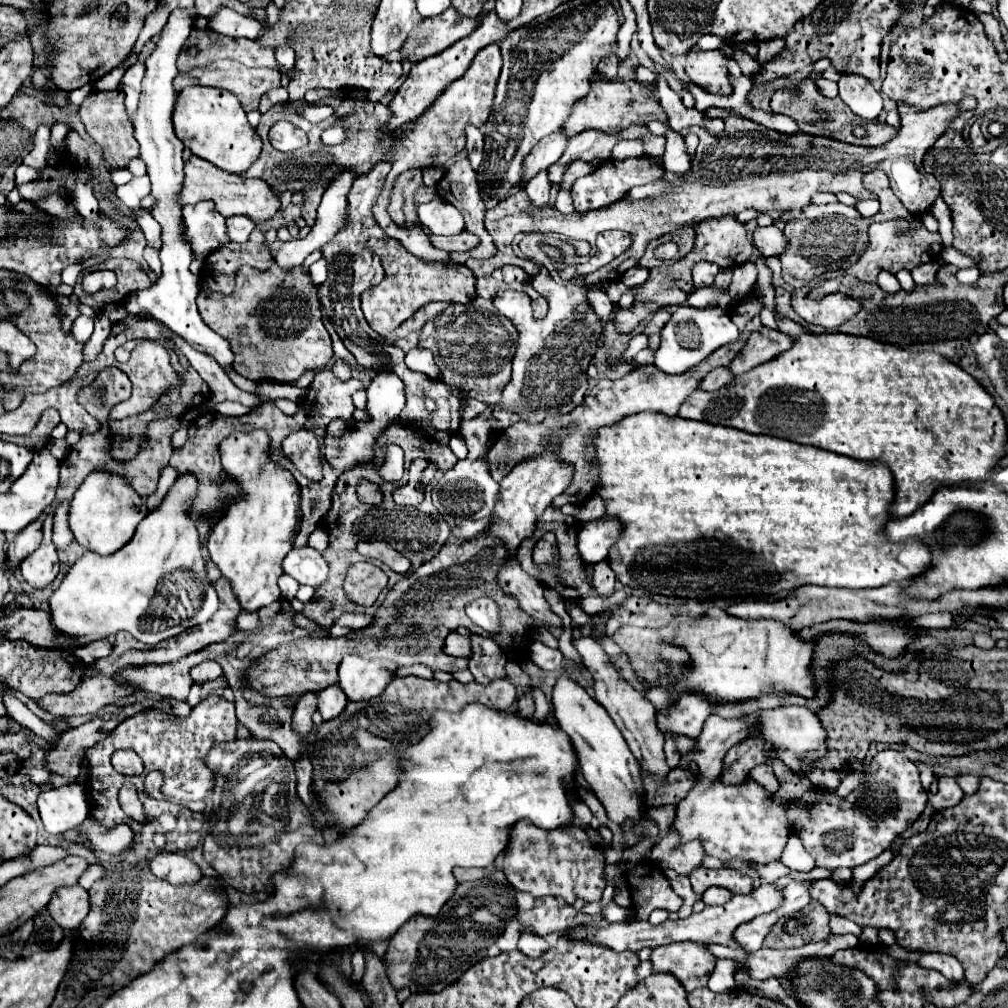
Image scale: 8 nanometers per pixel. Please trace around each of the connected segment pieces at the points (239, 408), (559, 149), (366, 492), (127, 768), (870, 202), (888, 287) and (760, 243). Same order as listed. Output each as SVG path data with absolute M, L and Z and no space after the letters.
M226 402L218 405L218 412L223 413L223 415L235 415L235 417L239 417L239 415L245 415L245 413L249 413L251 409L247 409L247 407L243 407L240 403L231 403L226 406Z
M563 131L551 133L549 137L541 139L541 143L537 143L537 147L533 147L533 155L529 155L529 171L525 171L525 179L523 183L527 183L537 171L551 167L565 151L567 147L567 137Z
M359 481L359 485L357 485L357 495L359 495L359 499L365 501L365 503L371 503L371 505L381 503L381 491L379 491L379 485L375 485L375 483Z
M117 751L117 771L123 775L141 775L143 773L143 761L135 751Z
M867 199L867 201L857 201L857 211L863 217L873 217L879 211L879 201L877 199Z
M885 271L879 273L877 285L879 285L883 291L887 291L887 293L895 293L895 291L899 291L899 287L901 287L899 281L897 281L897 277L895 277L895 275L889 275L889 273L885 273Z
M775 225L771 227L757 227L753 231L753 243L755 247L759 249L761 255L765 257L771 257L771 255L781 255L785 245L787 245L787 239L783 235L783 231Z

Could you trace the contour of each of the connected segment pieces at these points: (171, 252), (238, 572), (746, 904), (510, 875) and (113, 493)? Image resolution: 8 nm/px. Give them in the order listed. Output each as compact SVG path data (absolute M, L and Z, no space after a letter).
M175 9L169 15L169 21L161 33L161 39L153 51L153 55L145 61L145 79L143 79L143 93L139 101L139 109L133 117L135 127L135 139L141 147L139 159L147 165L147 177L151 179L151 195L155 197L155 205L151 209L151 215L161 225L161 261L163 261L163 273L161 277L151 283L147 289L133 291L125 297L125 307L129 313L137 315L149 315L161 323L165 323L169 329L179 333L183 339L187 339L195 349L205 351L217 359L221 367L233 363L233 353L229 351L229 343L219 337L215 331L211 331L195 305L195 297L199 293L199 277L195 277L189 271L191 265L191 241L185 235L187 227L183 223L183 203L181 203L181 191L183 191L183 143L177 141L177 135L173 131L171 113L173 103L177 99L177 93L173 89L173 79L177 77L177 55L181 47L185 45L185 39L189 37L193 19L197 17L197 11L181 11Z
M253 429L249 433L233 431L219 445L219 453L221 453L221 463L223 463L223 471L225 471L227 479L231 483L235 483L235 487L239 489L239 493L243 497L239 495L239 497L225 501L225 513L211 527L211 533L207 539L207 549L209 549L211 561L217 563L223 577L227 577L231 581L235 595L239 595L237 599L239 599L241 607L245 611L257 611L279 599L277 579L283 575L281 561L293 549L293 543L295 543L295 537L297 537L299 525L301 525L301 519L299 519L301 517L301 487L285 467L279 467L273 461L271 437L267 435L265 429Z
M763 883L755 888L749 895L733 895L733 899L721 907L705 907L701 913L693 913L687 919L677 919L677 921L663 921L659 925L651 925L649 921L623 921L623 923L611 923L607 927L577 927L569 935L573 937L589 937L595 943L605 943L605 947L613 947L615 951L639 951L643 947L659 947L659 945L669 945L675 941L697 941L697 943L721 943L732 949L741 947L734 941L733 932L741 923L747 923L749 919L755 919L757 915L771 911L773 907L781 905L783 901L782 888L778 888L773 883Z
M519 821L511 827L509 845L503 853L503 871L515 889L527 891L533 897L561 897L569 905L579 897L585 901L601 899L605 887L603 867L603 849L597 849L587 839L585 831L571 823L567 827L545 831L529 821Z
M93 471L83 485L77 489L69 507L69 527L75 539L89 551L99 555L111 555L123 547L131 537L135 527L147 515L147 507L141 495L129 485L129 481L119 473Z

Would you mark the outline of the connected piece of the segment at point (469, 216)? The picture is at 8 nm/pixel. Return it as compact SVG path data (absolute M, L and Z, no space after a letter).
M467 157L457 159L449 165L445 177L437 185L437 193L453 203L465 217L465 229L475 233L481 243L475 251L469 253L451 253L451 259L457 263L465 263L469 257L489 257L495 253L493 239L489 239L483 219L485 219L485 203L477 195L477 173L471 169Z

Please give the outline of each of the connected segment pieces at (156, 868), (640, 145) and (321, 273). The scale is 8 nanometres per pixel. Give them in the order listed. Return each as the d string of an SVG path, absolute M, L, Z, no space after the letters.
M161 851L149 861L149 869L155 877L165 879L173 885L185 885L185 883L199 883L203 873L201 869L187 857L177 853Z
M629 139L629 141L619 141L613 151L611 159L631 159L631 157L643 157L645 155L645 143L643 139Z
M319 259L317 263L311 265L311 277L315 285L321 285L327 279L327 271L329 271L329 263L325 259Z

